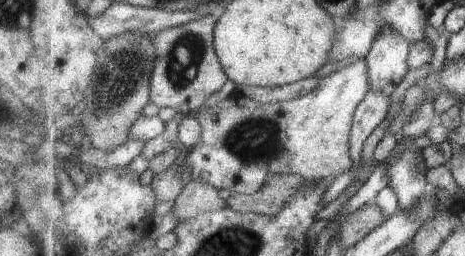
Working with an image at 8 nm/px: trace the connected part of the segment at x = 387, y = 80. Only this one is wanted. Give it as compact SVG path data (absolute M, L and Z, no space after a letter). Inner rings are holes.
M388 25L382 29L366 55L371 91L382 91L384 95L392 95L396 91L410 71L408 57L411 44L404 35L400 35L400 31L394 31Z

